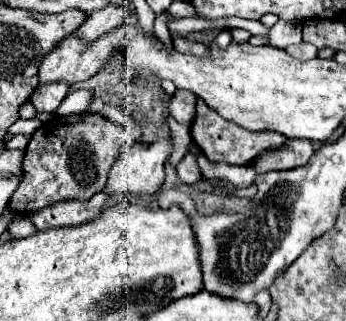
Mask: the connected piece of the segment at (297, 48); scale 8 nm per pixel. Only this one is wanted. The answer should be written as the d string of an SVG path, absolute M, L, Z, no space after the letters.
M299 43L299 45L289 45L285 47L285 51L289 55L293 55L295 59L313 59L317 57L317 49L311 43Z

